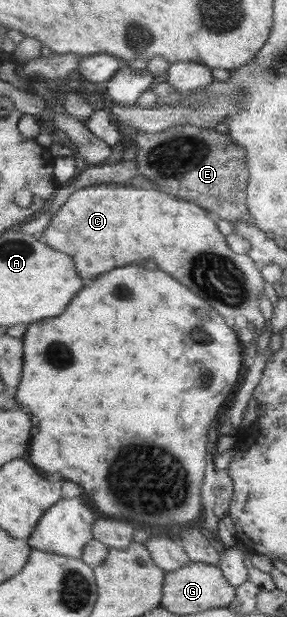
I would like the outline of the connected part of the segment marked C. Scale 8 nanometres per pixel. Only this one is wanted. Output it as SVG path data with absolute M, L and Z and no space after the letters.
M98 184L76 190L68 204L52 218L52 224L43 232L43 239L48 240L54 250L62 250L78 262L78 274L82 278L98 278L104 272L110 272L128 264L142 264L144 260L154 260L162 270L174 274L180 282L186 282L190 290L202 294L214 306L217 312L230 323L241 316L261 332L265 323L258 306L259 294L262 292L262 277L256 263L248 254L238 254L220 232L216 225L216 217L204 207L192 201L180 199L178 196L159 191L156 188L144 190L134 186L118 186L118 184Z

